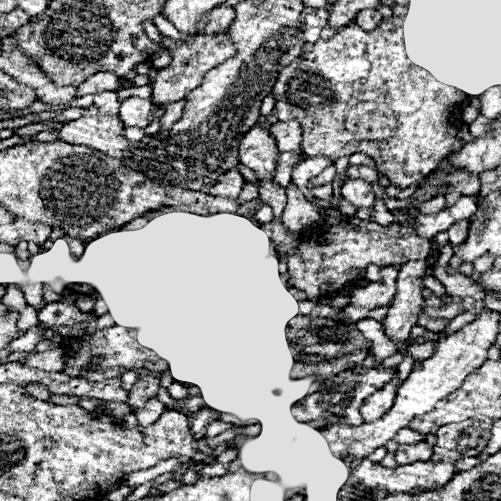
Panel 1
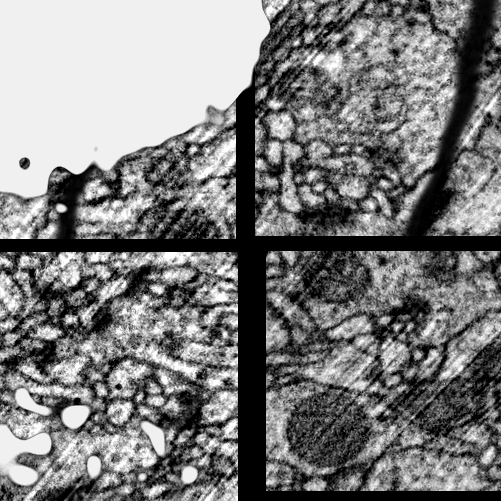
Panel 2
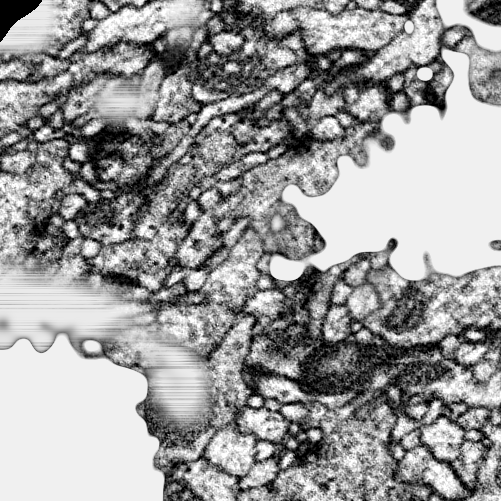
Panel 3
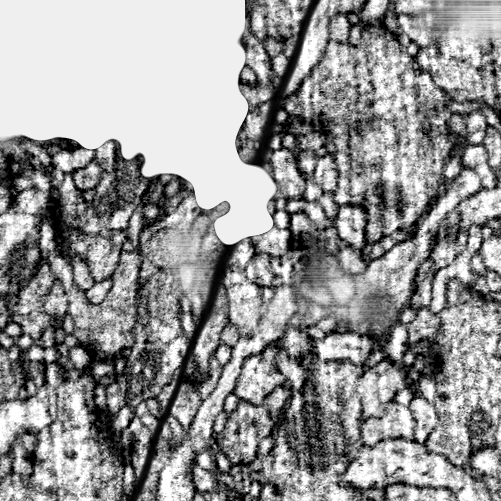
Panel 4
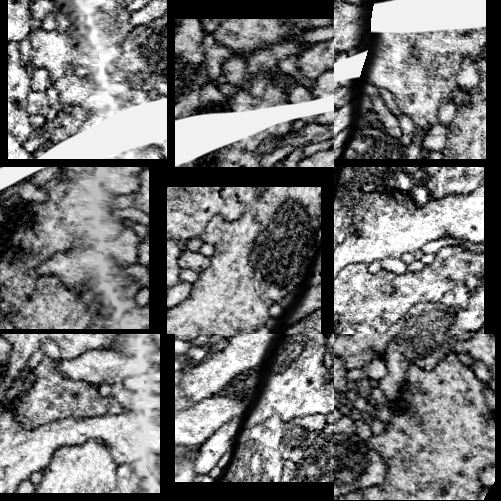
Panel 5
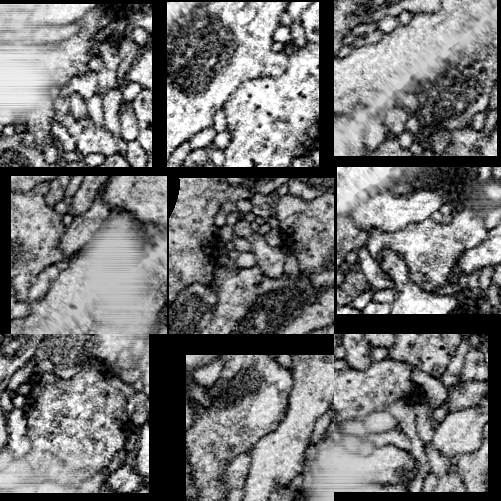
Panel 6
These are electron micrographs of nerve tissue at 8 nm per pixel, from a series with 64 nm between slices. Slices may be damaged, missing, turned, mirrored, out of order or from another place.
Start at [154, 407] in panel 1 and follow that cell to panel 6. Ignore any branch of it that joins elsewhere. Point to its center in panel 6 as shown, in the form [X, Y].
[394, 121]

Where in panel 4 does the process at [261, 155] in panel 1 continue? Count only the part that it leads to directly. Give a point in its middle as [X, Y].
[351, 264]

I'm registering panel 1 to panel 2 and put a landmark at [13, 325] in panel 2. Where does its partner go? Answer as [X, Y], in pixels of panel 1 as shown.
[40, 323]

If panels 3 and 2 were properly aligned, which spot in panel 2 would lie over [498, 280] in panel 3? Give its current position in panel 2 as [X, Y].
[405, 51]

